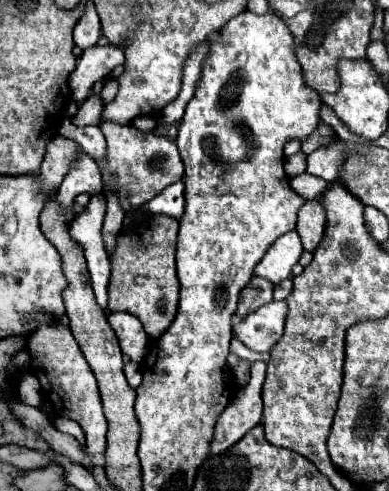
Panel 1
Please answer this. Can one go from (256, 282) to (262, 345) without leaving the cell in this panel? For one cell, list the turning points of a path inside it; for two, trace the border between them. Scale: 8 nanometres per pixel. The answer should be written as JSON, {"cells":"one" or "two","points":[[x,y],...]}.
{"cells":"two","points":[[242,318],[253,314],[259,307],[274,301]]}

